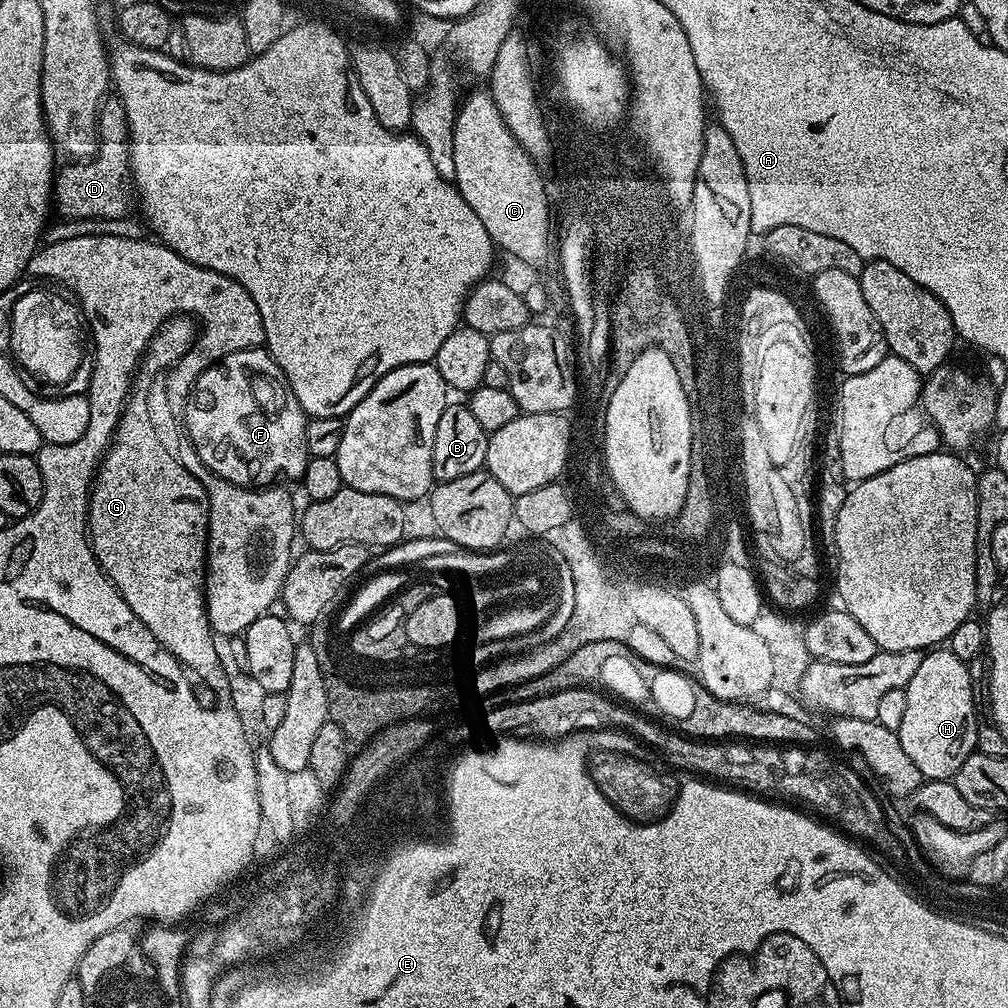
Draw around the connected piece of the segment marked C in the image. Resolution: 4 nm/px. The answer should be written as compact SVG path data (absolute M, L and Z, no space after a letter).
M487 91L472 92L459 101L454 122L456 189L478 214L493 245L524 264L544 264L554 248L554 236L545 223L547 212L532 157L514 138L504 116Z

